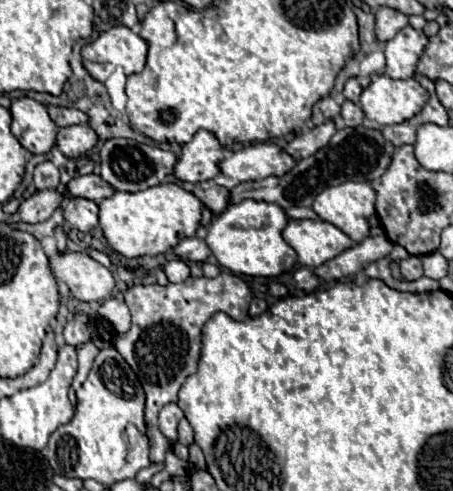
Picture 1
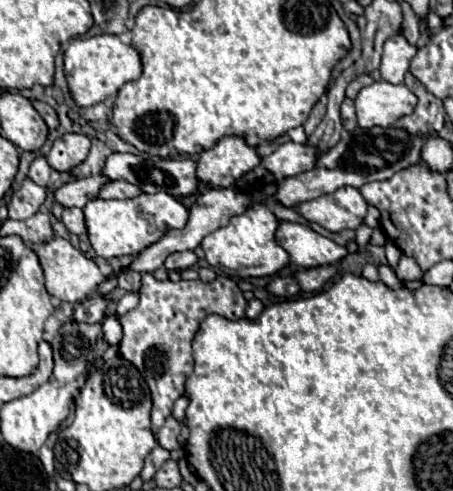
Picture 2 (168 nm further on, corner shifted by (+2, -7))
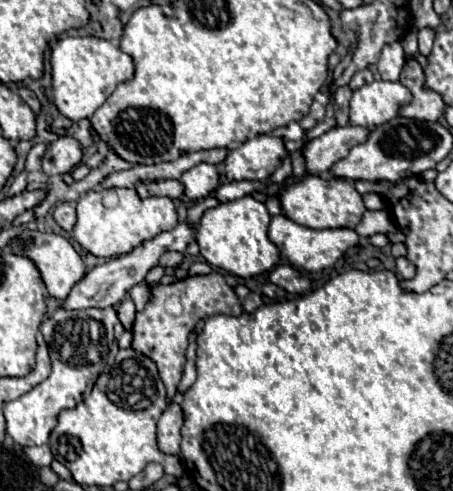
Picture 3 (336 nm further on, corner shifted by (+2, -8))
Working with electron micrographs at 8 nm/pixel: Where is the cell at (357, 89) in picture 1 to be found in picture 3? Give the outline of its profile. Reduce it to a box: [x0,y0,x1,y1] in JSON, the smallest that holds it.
[350,70,374,90]

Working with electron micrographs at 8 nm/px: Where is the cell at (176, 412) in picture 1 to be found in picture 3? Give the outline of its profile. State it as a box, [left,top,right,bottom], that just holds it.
[158,402,184,454]

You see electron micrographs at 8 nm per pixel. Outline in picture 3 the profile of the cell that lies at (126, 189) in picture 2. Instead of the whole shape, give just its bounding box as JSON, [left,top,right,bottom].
[136,180,182,198]

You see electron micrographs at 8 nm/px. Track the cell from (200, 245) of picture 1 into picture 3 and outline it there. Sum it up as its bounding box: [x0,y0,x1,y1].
[160,252,184,268]

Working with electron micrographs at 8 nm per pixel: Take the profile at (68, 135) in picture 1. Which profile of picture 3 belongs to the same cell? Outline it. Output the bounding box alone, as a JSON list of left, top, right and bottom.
[42,136,82,176]

